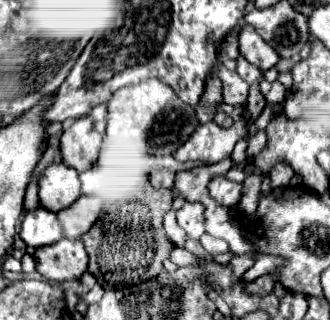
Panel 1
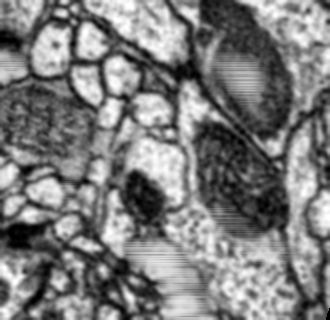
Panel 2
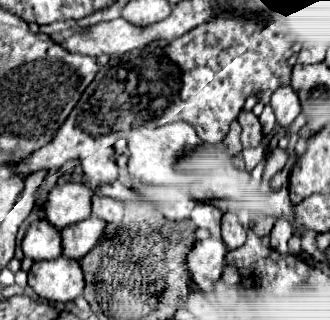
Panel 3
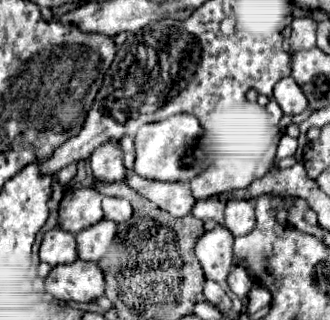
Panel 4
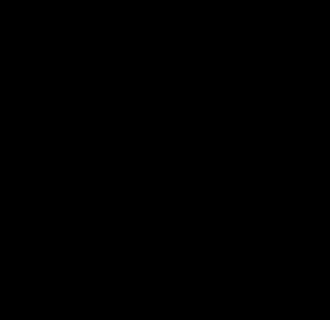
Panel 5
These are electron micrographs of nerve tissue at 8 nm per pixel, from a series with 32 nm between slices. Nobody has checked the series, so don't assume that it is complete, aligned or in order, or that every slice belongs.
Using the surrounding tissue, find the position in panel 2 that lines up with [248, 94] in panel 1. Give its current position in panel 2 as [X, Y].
[146, 279]

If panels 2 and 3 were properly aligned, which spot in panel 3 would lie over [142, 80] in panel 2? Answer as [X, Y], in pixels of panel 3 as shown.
[70, 183]

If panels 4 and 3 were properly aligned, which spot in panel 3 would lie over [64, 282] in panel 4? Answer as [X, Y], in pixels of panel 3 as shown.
[46, 278]

